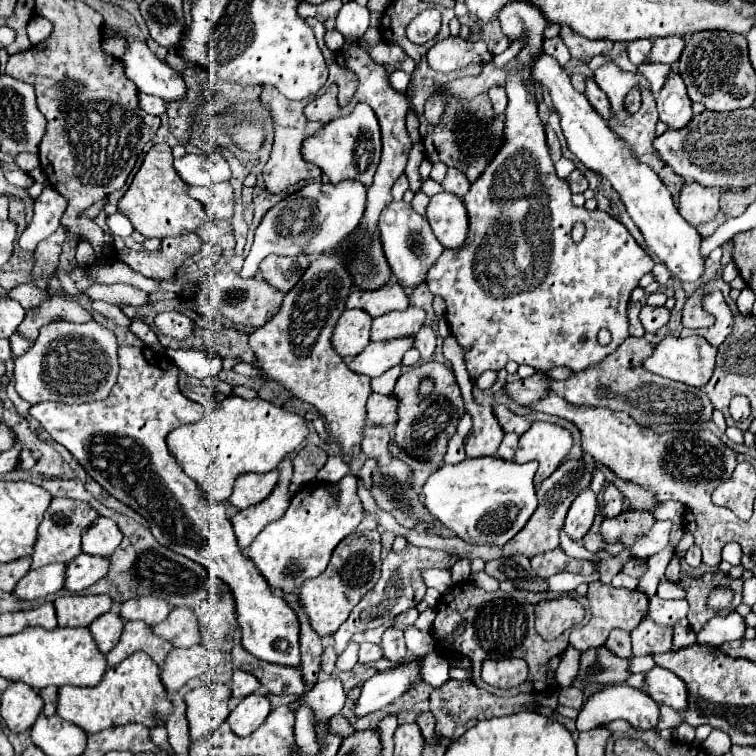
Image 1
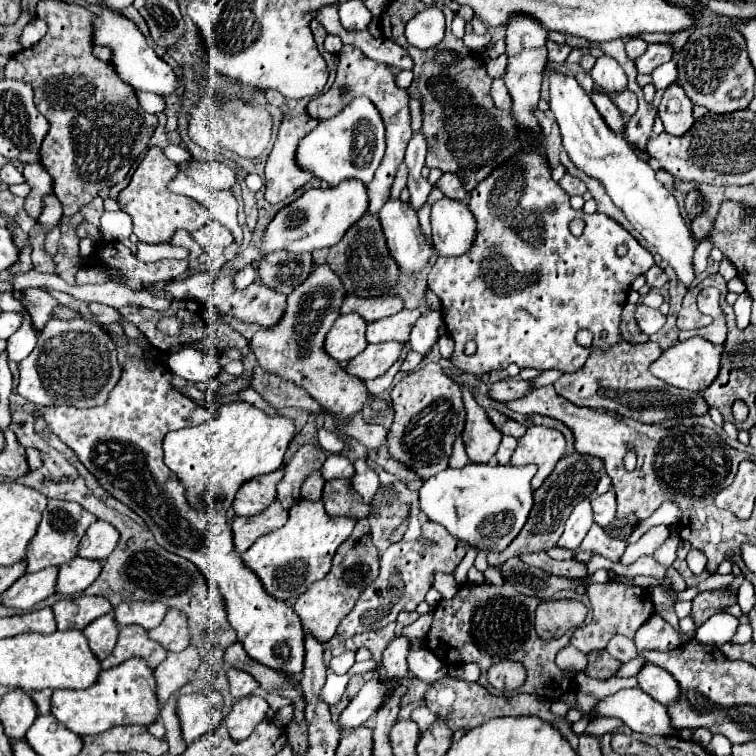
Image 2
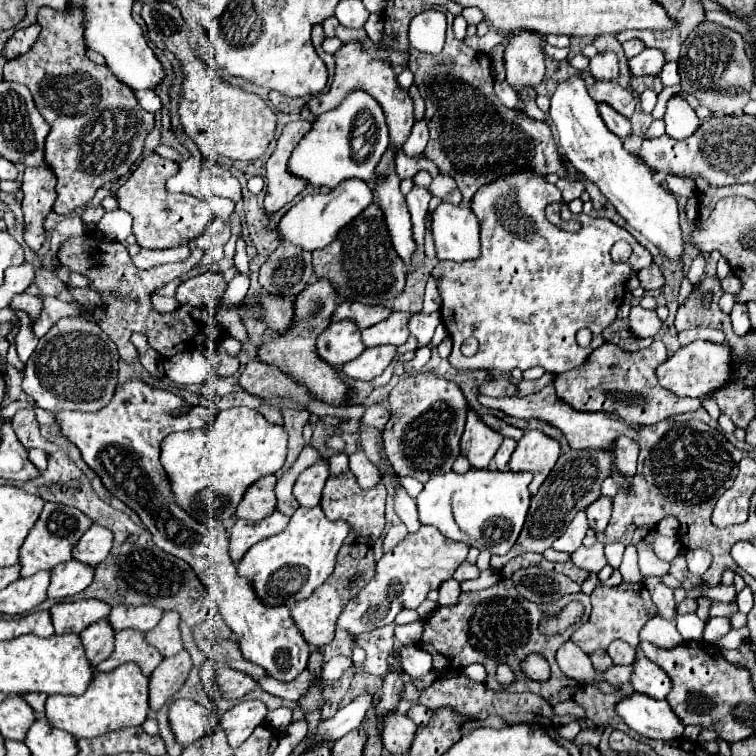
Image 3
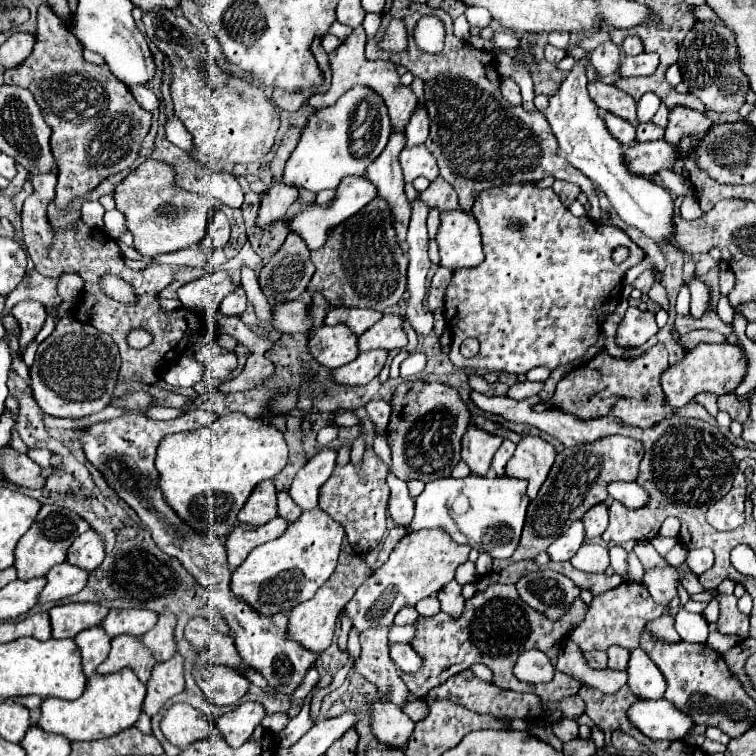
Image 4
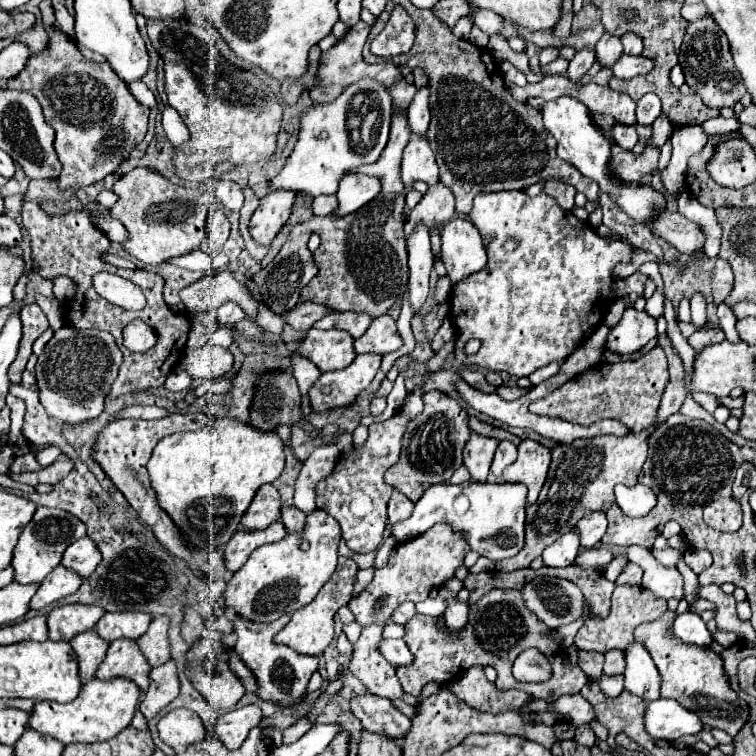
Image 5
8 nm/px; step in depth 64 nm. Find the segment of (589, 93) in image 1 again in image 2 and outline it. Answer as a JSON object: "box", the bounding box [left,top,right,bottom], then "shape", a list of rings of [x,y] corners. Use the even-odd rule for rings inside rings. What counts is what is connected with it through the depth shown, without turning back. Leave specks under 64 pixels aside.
{"box":[590,90,624,132],"shape":[[[592,90],[592,92],[590,92],[590,98],[592,98],[596,110],[602,114],[604,122],[606,122],[614,132],[622,132],[622,130],[624,130],[622,114],[620,114],[620,110],[616,108],[616,104],[610,100],[610,96],[604,94],[604,92],[600,92],[600,90]]]}

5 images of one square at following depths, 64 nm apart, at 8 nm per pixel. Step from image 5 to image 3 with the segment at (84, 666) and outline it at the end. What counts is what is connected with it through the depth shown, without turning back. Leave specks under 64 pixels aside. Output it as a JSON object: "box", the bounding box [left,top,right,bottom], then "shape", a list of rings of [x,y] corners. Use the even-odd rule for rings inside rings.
{"box":[80,620,114,666],"shape":[[[98,620],[96,624],[90,624],[84,632],[80,632],[82,644],[86,648],[86,656],[92,662],[92,666],[98,666],[102,660],[110,656],[114,650],[114,630],[108,624],[108,620]]]}

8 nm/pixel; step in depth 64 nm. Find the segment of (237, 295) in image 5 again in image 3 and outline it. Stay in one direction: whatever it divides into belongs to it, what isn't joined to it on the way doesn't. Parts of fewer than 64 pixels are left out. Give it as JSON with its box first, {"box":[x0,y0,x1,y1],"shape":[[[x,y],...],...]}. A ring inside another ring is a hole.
{"box":[176,274,226,306],"shape":[[[198,274],[194,278],[188,278],[176,288],[176,300],[180,304],[190,306],[214,306],[216,300],[224,294],[226,282],[222,274]]]}

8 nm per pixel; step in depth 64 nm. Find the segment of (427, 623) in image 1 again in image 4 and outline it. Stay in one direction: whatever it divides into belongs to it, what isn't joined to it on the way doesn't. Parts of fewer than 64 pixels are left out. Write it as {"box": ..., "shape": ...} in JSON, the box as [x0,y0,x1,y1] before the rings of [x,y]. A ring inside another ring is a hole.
{"box":[390,624,416,642],"shape":[[[408,624],[408,626],[392,626],[390,628],[390,640],[392,642],[410,642],[412,636],[416,636],[416,626]]]}

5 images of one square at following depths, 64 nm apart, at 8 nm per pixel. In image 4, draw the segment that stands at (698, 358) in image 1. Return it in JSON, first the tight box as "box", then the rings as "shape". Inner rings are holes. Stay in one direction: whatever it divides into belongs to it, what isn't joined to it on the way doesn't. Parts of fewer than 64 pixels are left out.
{"box":[662,344,746,406],"shape":[[[698,344],[684,352],[682,360],[668,366],[662,376],[662,388],[668,398],[668,404],[672,406],[684,406],[686,402],[694,400],[700,392],[712,392],[712,394],[728,394],[732,392],[746,374],[746,354],[736,344]]]}

